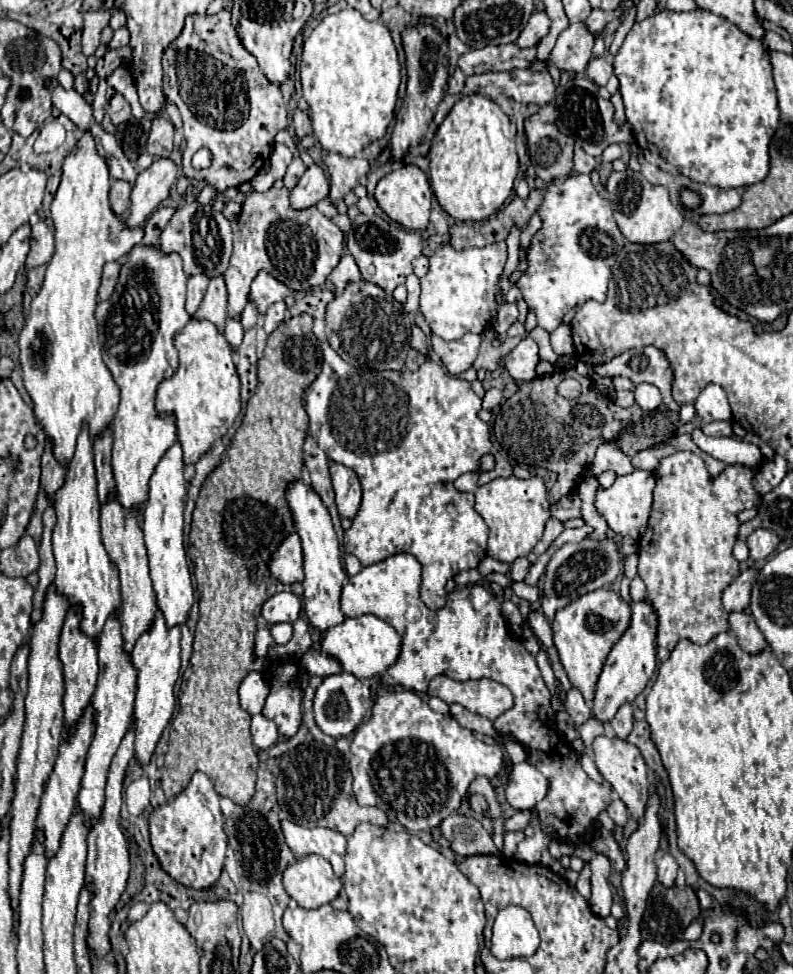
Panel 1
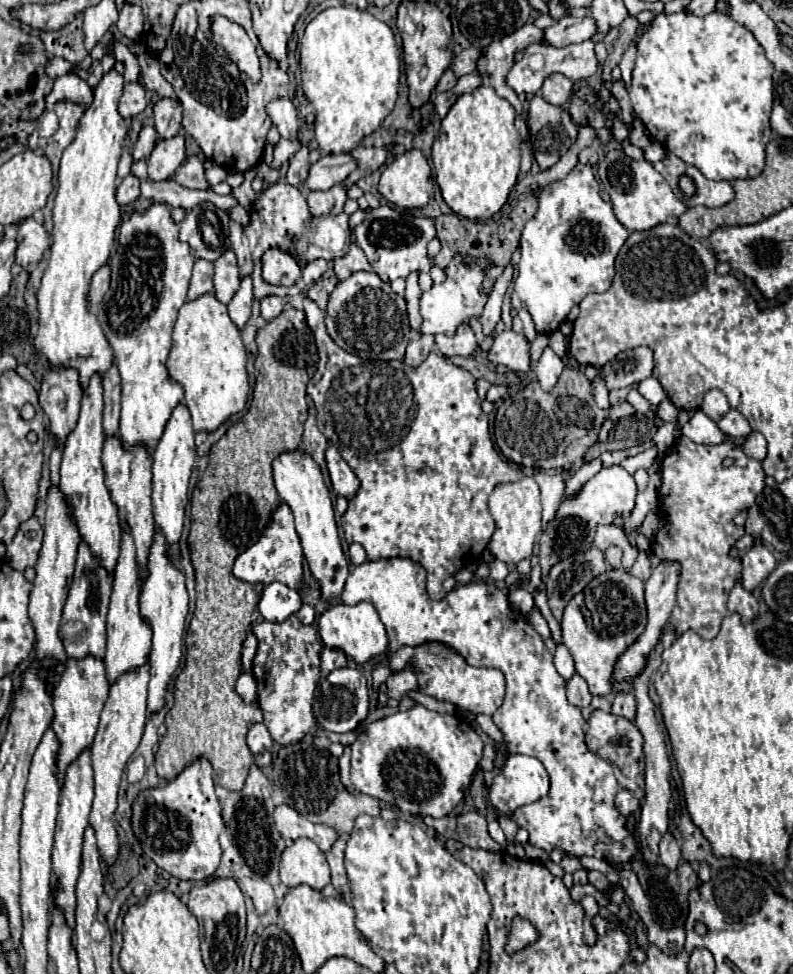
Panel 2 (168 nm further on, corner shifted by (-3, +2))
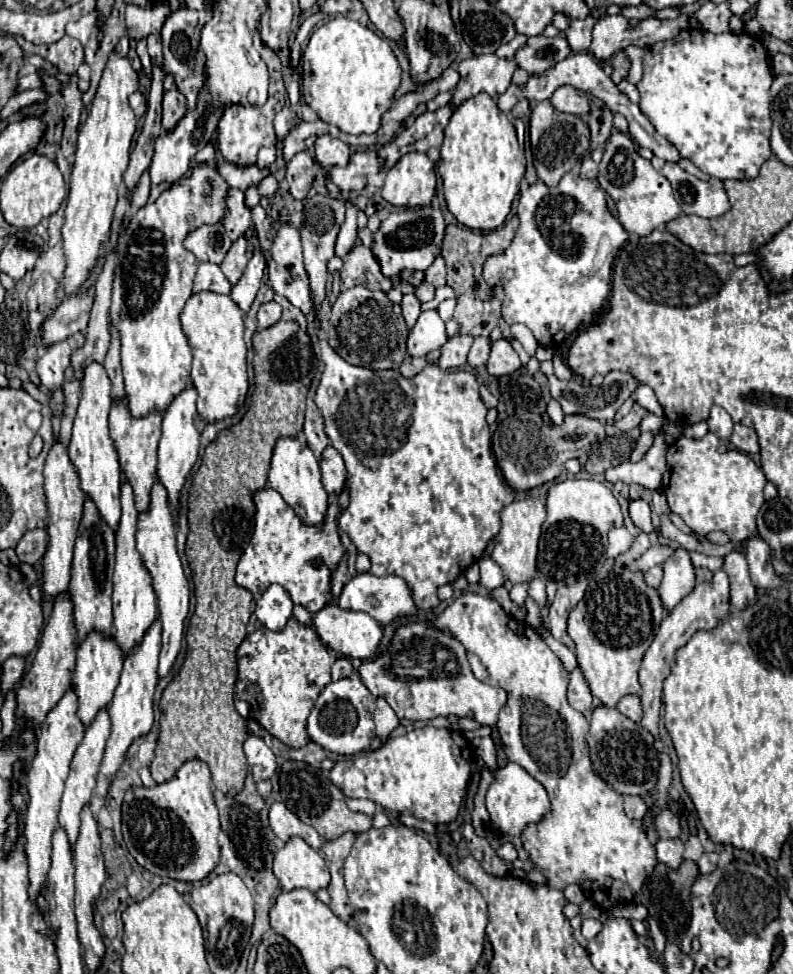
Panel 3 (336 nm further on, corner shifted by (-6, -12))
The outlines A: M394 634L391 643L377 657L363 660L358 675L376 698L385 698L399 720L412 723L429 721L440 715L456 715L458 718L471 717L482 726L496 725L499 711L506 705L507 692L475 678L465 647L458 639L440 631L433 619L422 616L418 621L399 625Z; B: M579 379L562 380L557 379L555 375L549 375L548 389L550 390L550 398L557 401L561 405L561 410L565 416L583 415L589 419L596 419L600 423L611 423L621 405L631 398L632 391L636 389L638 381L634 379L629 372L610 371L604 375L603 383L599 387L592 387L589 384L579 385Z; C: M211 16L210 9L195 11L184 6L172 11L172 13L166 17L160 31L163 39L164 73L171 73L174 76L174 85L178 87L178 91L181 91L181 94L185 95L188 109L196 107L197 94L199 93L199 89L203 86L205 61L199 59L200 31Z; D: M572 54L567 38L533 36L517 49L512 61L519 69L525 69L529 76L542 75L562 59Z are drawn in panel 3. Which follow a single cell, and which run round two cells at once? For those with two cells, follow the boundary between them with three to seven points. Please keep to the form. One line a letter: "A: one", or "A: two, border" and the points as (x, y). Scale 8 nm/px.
A: one
B: one
C: one
D: one

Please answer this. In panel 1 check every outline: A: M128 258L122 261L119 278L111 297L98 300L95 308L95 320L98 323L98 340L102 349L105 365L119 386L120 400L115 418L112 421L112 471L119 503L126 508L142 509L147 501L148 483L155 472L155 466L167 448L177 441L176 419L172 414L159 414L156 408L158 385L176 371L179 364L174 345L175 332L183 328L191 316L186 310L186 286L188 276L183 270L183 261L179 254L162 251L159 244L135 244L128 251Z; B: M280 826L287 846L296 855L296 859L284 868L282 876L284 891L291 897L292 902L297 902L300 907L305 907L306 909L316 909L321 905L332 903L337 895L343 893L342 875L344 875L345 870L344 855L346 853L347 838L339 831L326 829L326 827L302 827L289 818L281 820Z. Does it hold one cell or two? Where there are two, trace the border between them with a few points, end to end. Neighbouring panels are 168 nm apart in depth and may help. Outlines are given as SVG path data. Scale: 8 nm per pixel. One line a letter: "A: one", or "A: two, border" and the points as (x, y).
A: one
B: two, border (296, 856), (311, 852), (319, 854), (330, 864), (332, 871), (341, 878)

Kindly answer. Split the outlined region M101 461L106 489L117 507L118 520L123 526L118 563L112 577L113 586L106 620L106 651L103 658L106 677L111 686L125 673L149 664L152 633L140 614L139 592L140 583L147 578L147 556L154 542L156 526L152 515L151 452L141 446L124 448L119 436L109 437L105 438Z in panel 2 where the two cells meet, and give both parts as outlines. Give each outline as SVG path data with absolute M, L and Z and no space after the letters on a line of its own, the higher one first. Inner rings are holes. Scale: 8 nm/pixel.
M117 437L105 438L102 452L104 481L108 494L117 507L118 520L121 526L129 529L129 534L135 545L136 561L139 569L139 582L147 578L147 556L150 553L156 526L152 515L151 481L152 458L151 452L141 446L124 448Z
M123 526L121 548L119 550L118 563L115 565L113 586L109 599L107 614L107 640L103 662L106 677L111 685L118 681L125 673L130 673L139 667L149 664L149 655L152 646L152 633L140 614L139 569L135 559L135 545L129 534L129 529Z

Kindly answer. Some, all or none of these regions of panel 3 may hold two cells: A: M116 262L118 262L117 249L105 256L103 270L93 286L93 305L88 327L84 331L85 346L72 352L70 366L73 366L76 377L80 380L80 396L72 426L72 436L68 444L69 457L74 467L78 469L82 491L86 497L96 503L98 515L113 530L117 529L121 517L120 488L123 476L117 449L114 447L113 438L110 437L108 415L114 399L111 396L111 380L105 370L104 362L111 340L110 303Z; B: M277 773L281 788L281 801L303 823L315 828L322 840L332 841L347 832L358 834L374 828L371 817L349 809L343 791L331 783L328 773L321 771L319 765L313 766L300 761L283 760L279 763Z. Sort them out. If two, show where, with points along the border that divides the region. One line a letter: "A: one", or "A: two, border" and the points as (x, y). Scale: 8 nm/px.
A: two, border (103, 363), (93, 360), (82, 371), (80, 380)
B: one

